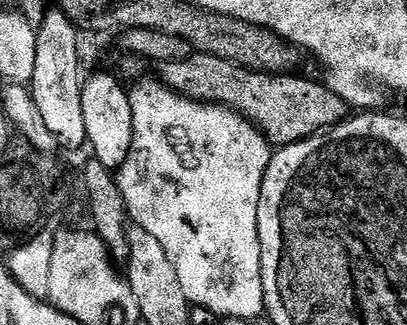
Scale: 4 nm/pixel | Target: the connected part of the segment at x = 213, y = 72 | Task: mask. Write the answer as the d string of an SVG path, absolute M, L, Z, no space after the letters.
M197 52L182 62L159 65L158 72L159 79L178 95L198 100L201 104L222 104L252 121L272 146L305 140L340 124L350 115L349 104L319 79L307 80L297 74L255 72L210 54Z

